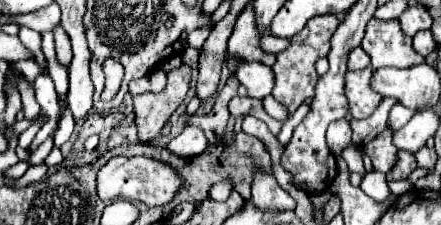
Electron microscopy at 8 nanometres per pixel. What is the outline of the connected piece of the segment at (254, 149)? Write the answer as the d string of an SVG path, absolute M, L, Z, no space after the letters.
M236 76L228 78L226 86L222 88L222 94L216 94L216 102L212 106L212 112L208 116L190 116L188 118L188 126L198 126L206 132L206 136L210 136L210 146L206 148L204 156L194 156L194 158L182 158L182 156L176 156L172 154L167 147L157 146L150 142L140 143L140 155L155 160L166 160L170 166L174 166L180 174L192 174L192 184L194 184L194 202L196 200L206 200L208 194L210 194L210 188L212 184L216 184L218 180L232 180L234 184L234 190L240 192L240 196L244 200L250 198L250 182L252 182L252 170L254 166L258 168L266 168L270 172L270 154L266 152L264 144L254 138L254 136L248 136L248 134L236 134L234 136L234 144L228 146L226 144L226 136L224 136L224 130L226 130L226 122L230 118L230 112L228 110L228 104L234 96L236 96L236 90L238 90L238 80Z

